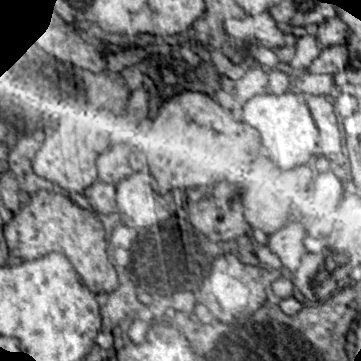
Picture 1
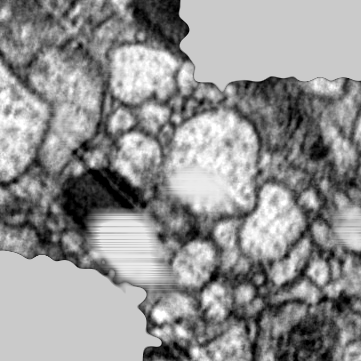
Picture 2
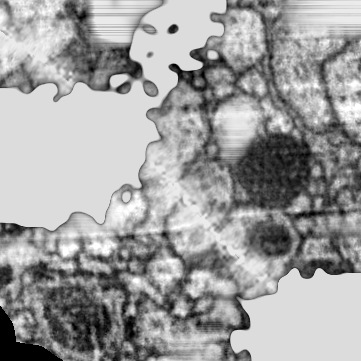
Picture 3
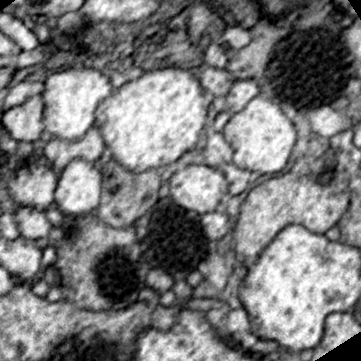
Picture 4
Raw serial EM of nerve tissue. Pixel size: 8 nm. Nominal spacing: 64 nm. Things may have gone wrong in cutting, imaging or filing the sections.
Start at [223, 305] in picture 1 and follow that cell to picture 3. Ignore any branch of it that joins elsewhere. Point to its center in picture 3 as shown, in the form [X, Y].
[251, 245]

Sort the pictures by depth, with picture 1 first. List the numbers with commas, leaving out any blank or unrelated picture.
1, 2, 3, 4

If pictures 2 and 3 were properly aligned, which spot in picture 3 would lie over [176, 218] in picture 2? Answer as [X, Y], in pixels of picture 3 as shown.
[195, 183]

